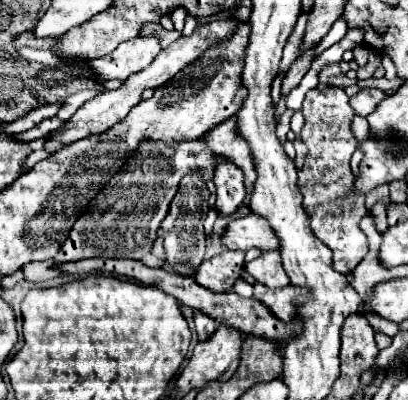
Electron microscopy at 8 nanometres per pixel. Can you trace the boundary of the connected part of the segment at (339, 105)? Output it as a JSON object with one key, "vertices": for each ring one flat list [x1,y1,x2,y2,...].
{"vertices":[[327,88,325,92,309,90,303,100,303,130,301,140,307,144,309,152,305,164,299,170,299,190,303,194,303,208,311,220,313,234,333,250,333,268,341,274,349,274,367,254,367,236,359,228,363,216,367,216,365,198,353,190,351,156,355,152,357,140,351,132,353,108,349,106,349,96,341,88]]}

